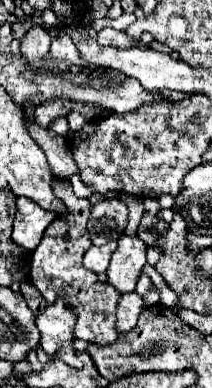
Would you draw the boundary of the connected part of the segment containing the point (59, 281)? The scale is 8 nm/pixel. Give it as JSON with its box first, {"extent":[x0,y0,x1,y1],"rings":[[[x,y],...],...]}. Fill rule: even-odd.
{"extent":[30,181,120,345],"rings":[[[54,181],[54,195],[64,201],[68,211],[74,215],[74,223],[68,225],[64,219],[54,219],[48,229],[42,235],[40,245],[32,253],[32,265],[30,265],[30,279],[38,287],[38,291],[46,297],[48,303],[54,303],[54,299],[62,299],[66,307],[74,311],[78,317],[74,335],[78,339],[96,343],[96,345],[110,345],[118,339],[116,333],[116,305],[120,299],[120,293],[114,287],[108,287],[106,283],[98,281],[98,275],[94,271],[86,271],[82,265],[82,257],[86,249],[92,245],[90,235],[86,231],[86,223],[90,219],[90,201],[80,199],[74,195],[70,181]]]}

